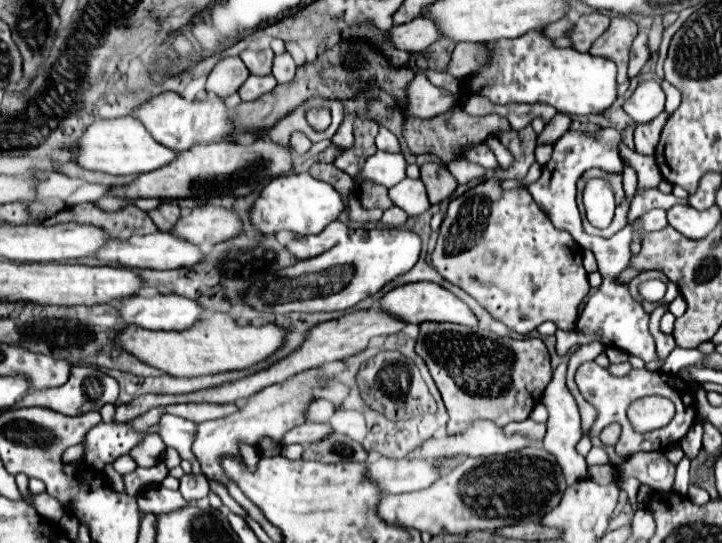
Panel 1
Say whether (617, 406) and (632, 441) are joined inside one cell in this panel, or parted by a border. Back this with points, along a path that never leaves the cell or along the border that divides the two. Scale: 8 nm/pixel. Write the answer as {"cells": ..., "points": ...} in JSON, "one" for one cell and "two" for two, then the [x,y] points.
{"cells":"one","points":[[627,429]]}

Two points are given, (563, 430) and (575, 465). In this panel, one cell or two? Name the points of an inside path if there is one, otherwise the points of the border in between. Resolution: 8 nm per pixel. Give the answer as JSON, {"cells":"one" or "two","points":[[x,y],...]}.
{"cells":"one","points":[[567,448]]}

